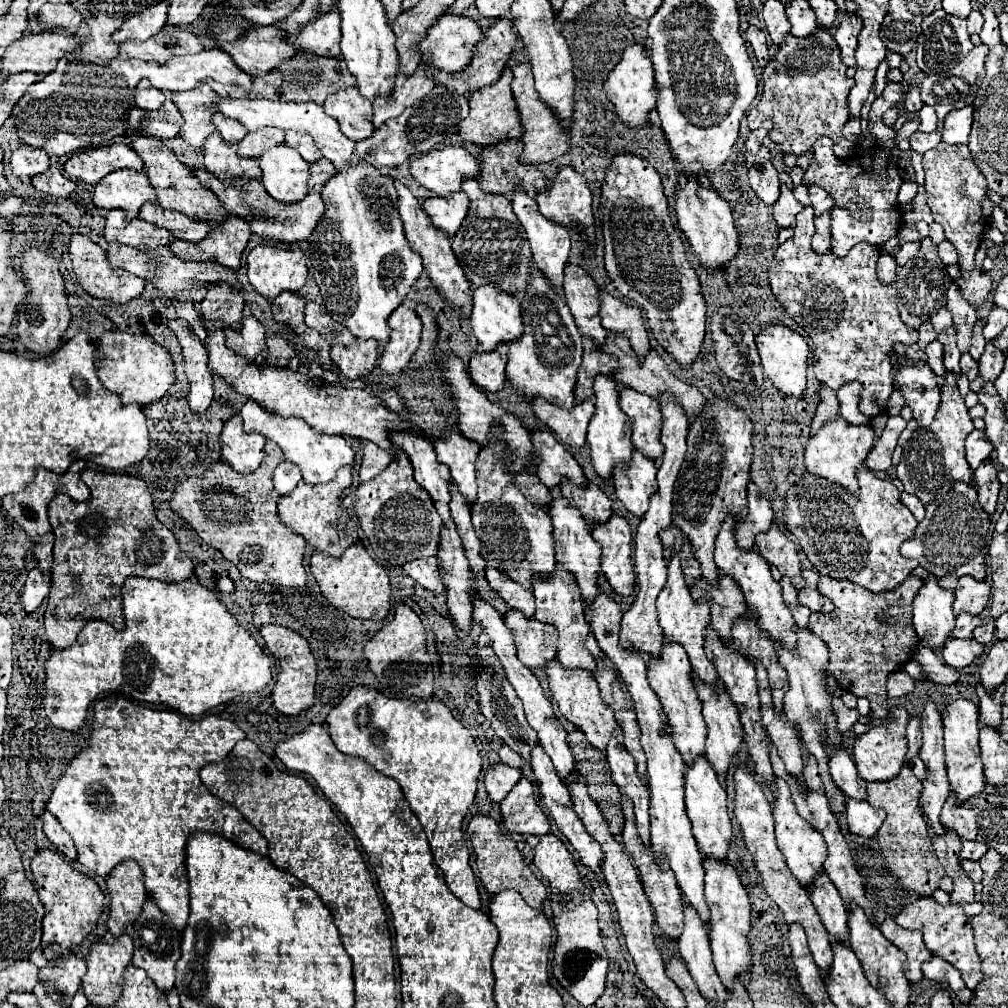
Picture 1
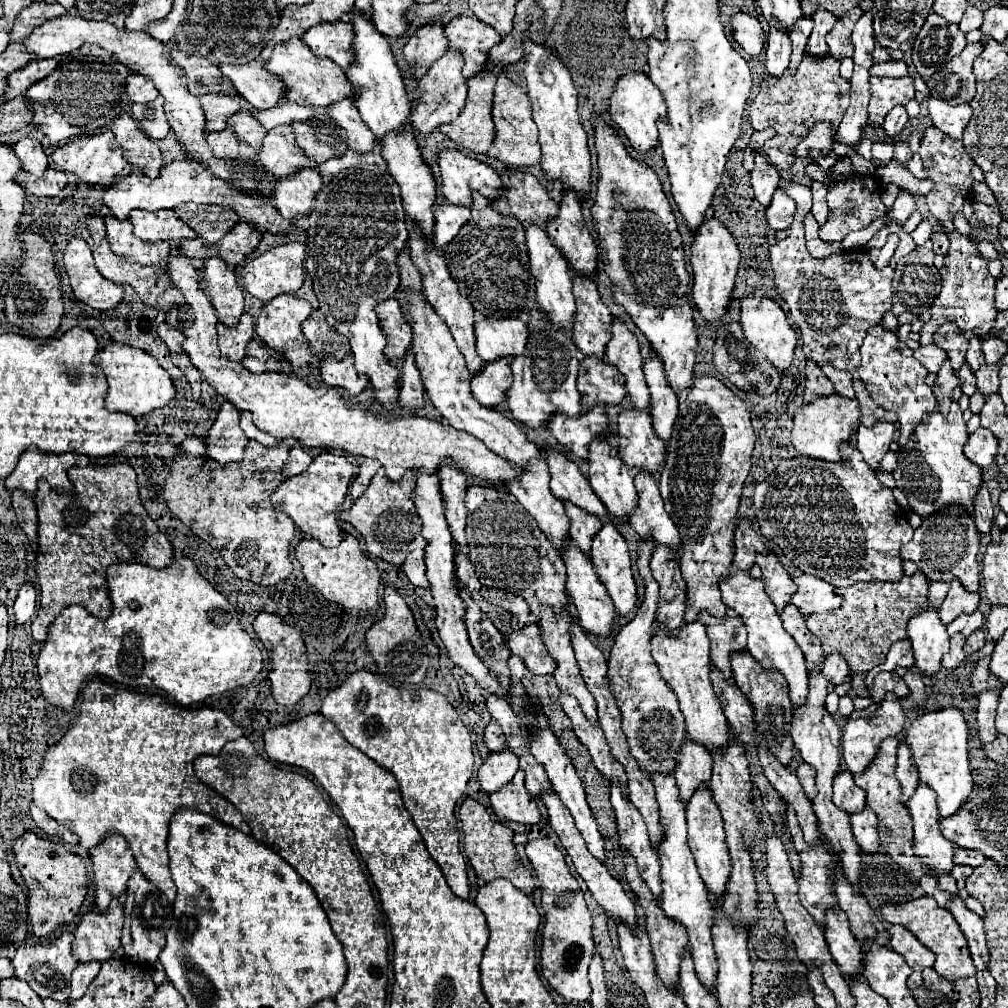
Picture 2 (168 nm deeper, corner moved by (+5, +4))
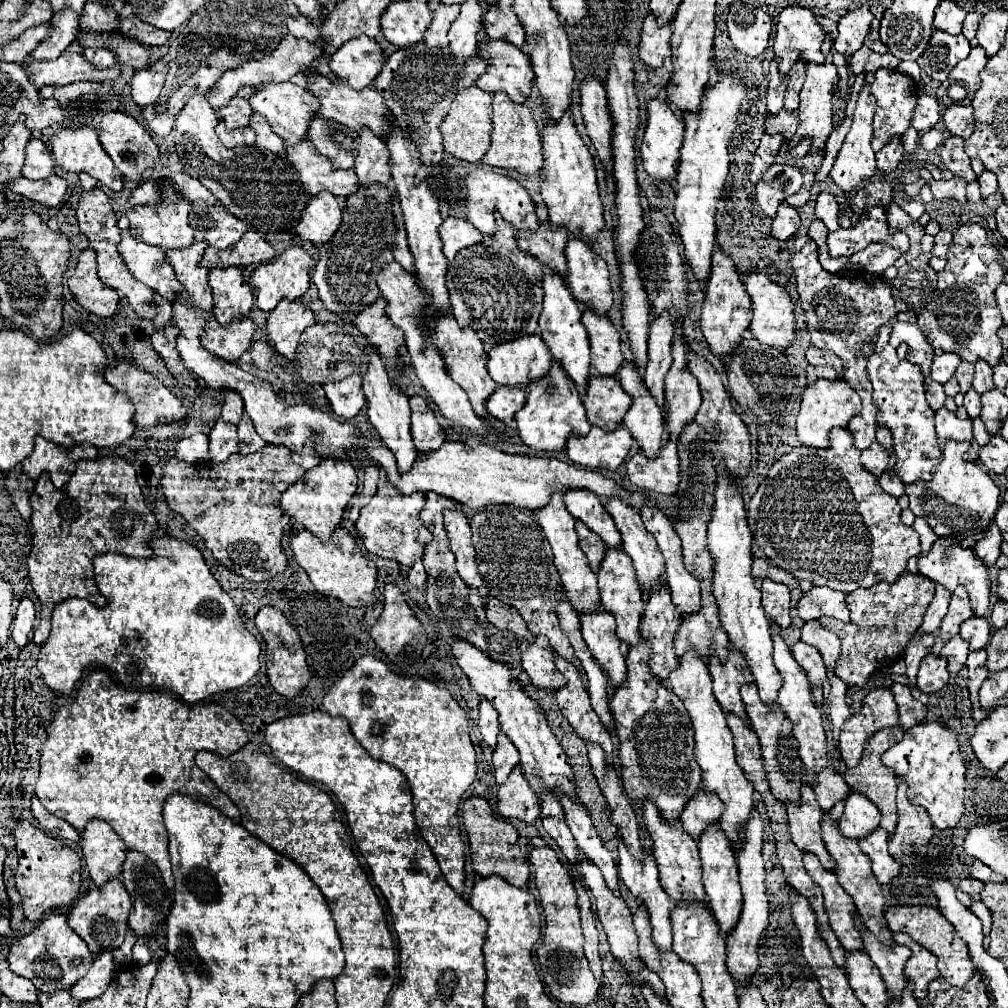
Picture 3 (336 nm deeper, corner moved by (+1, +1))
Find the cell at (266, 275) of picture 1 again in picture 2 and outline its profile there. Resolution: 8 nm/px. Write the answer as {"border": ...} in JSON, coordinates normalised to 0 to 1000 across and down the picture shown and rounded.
{"border":[[[287,240],[287,242],[281,242],[281,244],[269,246],[261,254],[247,256],[243,260],[243,264],[239,268],[241,286],[261,300],[269,300],[273,294],[283,292],[283,290],[291,292],[301,284],[301,278],[303,278],[301,260],[303,260],[303,244],[299,240]]]}

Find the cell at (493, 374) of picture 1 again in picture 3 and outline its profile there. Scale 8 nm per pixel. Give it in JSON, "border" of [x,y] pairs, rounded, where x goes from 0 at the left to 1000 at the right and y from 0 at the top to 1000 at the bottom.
{"border":[[[495,382],[483,396],[483,408],[487,414],[507,420],[511,410],[521,400],[521,386],[517,382]]]}

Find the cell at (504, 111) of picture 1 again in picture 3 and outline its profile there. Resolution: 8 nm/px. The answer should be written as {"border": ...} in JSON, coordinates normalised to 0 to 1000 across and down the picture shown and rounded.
{"border":[[[461,86],[449,98],[443,116],[436,124],[439,134],[439,146],[453,158],[461,158],[465,162],[475,162],[487,144],[487,100],[489,92],[483,92],[475,86]]]}

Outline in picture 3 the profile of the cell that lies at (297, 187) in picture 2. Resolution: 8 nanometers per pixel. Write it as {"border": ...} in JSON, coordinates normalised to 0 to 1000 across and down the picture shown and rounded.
{"border":[[[318,189],[305,195],[305,203],[293,225],[297,235],[316,243],[324,241],[338,221],[338,201],[330,191]]]}

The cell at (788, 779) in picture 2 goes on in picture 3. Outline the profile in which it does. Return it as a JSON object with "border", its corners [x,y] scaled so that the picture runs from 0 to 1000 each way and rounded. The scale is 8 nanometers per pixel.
{"border":[[[795,779],[795,793],[793,797],[783,795],[779,797],[781,809],[783,809],[783,824],[785,824],[785,832],[787,836],[795,842],[795,844],[805,844],[813,850],[814,858],[818,862],[826,864],[826,852],[820,846],[816,832],[814,832],[814,824],[813,824],[813,814],[814,814],[814,801],[809,795],[809,787],[803,779]]]}

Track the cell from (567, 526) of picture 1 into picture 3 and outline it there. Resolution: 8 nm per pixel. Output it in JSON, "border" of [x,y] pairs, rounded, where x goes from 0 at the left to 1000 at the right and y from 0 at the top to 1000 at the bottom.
{"border":[[[588,604],[574,608],[578,634],[588,652],[598,660],[608,682],[620,676],[620,650],[616,648],[616,636],[610,630],[610,612],[606,606]]]}

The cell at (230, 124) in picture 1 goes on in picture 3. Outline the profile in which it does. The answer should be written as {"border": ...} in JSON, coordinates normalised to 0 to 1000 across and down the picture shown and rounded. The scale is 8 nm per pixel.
{"border":[[[251,112],[249,120],[247,120],[247,126],[255,134],[255,146],[265,148],[269,152],[279,152],[283,148],[283,140],[275,132],[271,132],[271,128],[267,126],[267,122],[259,114]]]}

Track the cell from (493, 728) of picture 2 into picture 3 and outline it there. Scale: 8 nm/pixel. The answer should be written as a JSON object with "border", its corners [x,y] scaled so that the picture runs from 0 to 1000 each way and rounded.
{"border":[[[477,691],[477,703],[475,703],[475,725],[479,729],[479,735],[485,741],[491,741],[493,729],[495,729],[495,715],[493,715],[493,705],[481,691]]]}

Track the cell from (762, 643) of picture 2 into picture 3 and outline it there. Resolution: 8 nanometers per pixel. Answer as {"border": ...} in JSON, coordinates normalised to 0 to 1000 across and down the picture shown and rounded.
{"border":[[[765,616],[765,632],[769,638],[769,648],[767,648],[767,656],[769,662],[773,664],[775,672],[777,672],[777,680],[773,684],[771,689],[771,697],[775,699],[775,703],[781,707],[781,711],[787,717],[787,729],[793,735],[793,751],[799,757],[799,773],[797,777],[805,777],[809,775],[809,769],[820,761],[820,737],[818,737],[818,727],[816,727],[816,715],[814,715],[814,707],[807,697],[807,688],[805,688],[805,678],[801,674],[801,668],[795,664],[795,660],[789,656],[785,644],[781,642],[781,638],[775,632],[775,624],[771,624],[771,620]]]}

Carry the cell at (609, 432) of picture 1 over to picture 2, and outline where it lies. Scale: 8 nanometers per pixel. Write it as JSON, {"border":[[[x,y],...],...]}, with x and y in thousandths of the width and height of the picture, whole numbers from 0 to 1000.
{"border":[[[604,437],[598,438],[588,438],[584,444],[584,480],[592,494],[602,502],[604,510],[612,518],[624,518],[624,512],[632,504],[632,488],[628,482],[628,466],[622,464],[622,460],[614,454],[610,448],[610,440]]]}

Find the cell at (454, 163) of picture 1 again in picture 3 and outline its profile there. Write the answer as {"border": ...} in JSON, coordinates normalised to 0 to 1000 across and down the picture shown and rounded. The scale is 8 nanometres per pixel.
{"border":[[[469,168],[461,176],[461,188],[463,188],[463,193],[461,193],[463,219],[469,221],[481,233],[489,233],[491,231],[491,217],[489,217],[489,207],[491,205],[499,213],[499,217],[505,219],[513,227],[529,227],[535,221],[535,217],[531,213],[529,197],[507,176],[501,176],[497,172],[489,172],[489,170],[483,170],[483,168]]]}

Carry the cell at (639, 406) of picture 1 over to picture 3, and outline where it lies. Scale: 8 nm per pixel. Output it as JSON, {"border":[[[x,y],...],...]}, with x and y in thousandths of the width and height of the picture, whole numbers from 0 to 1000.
{"border":[[[660,438],[652,453],[644,455],[636,445],[622,457],[622,473],[634,485],[652,489],[670,489],[674,481],[674,453],[672,441]]]}

